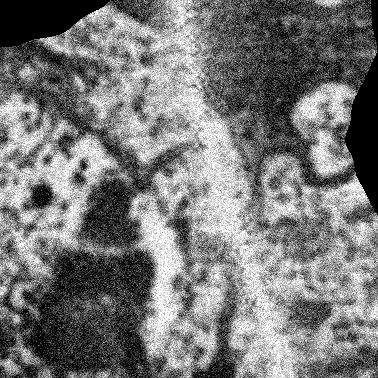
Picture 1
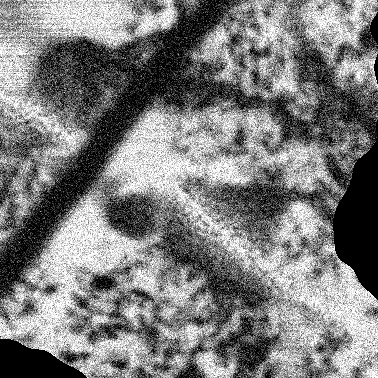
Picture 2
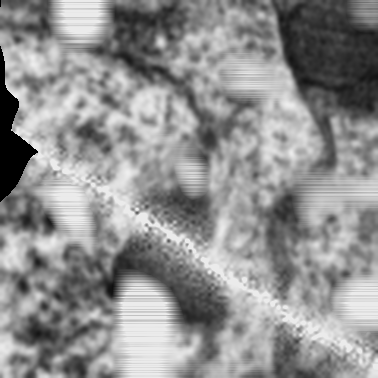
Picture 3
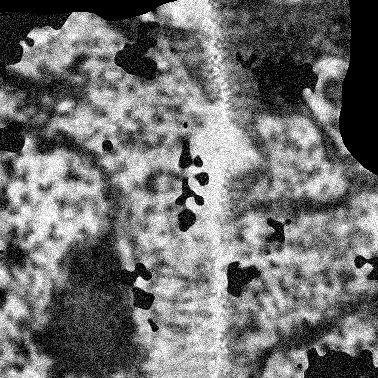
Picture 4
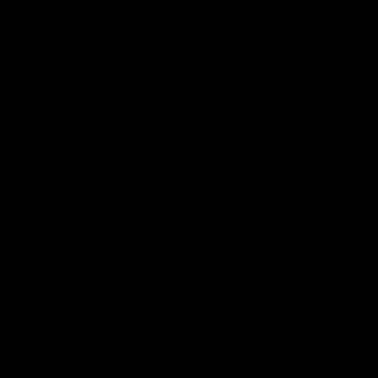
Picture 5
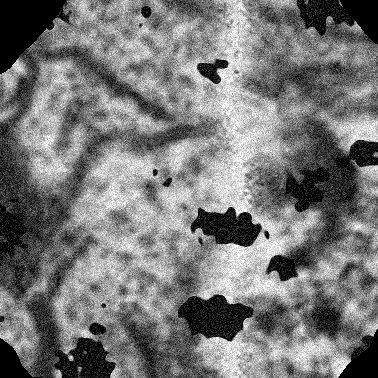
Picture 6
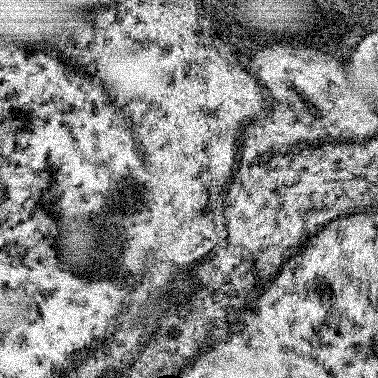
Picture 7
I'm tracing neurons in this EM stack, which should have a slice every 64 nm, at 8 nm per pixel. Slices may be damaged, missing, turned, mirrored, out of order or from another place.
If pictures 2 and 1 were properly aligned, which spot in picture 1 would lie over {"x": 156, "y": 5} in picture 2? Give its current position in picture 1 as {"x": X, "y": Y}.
{"x": 340, "y": 153}

